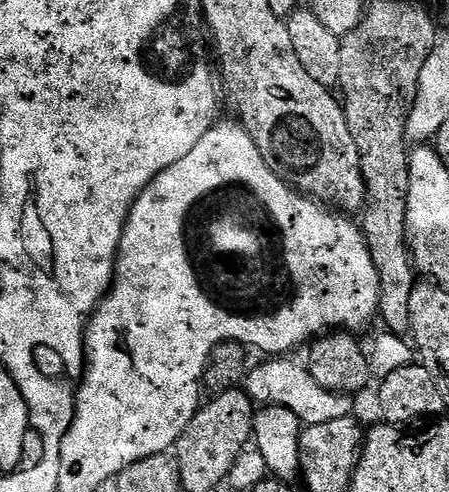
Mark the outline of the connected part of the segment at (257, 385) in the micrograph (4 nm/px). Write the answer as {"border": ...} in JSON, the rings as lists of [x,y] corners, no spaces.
{"border":[[[263,360],[255,371],[252,369],[246,375],[245,393],[252,403],[270,404],[272,406],[284,406],[289,408],[299,417],[300,423],[312,426],[313,424],[325,424],[329,420],[348,417],[352,413],[348,399],[341,394],[334,394],[331,390],[321,388],[317,380],[307,375],[306,369],[295,362],[283,362],[287,360]]]}

